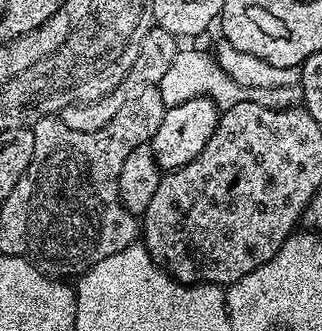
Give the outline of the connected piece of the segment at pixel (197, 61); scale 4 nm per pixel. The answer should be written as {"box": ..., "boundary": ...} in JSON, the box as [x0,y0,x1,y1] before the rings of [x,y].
{"box":[158,49,304,112],"boundary":[[[180,49],[177,50],[174,63],[170,65],[169,71],[160,80],[158,86],[162,95],[165,108],[178,106],[189,99],[209,97],[220,112],[231,109],[238,103],[248,100],[257,102],[259,105],[266,106],[268,109],[284,110],[299,108],[304,102],[302,89],[300,85],[291,85],[290,87],[274,87],[256,89],[246,89],[230,78],[211,52],[204,52],[198,49]]]}

